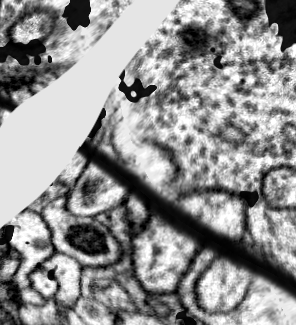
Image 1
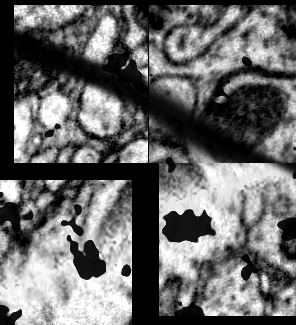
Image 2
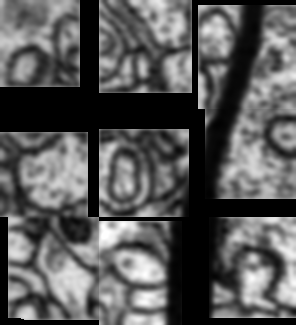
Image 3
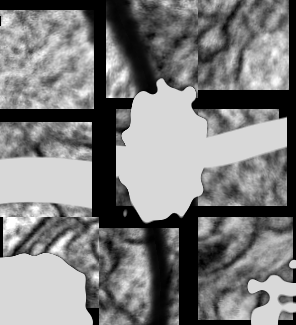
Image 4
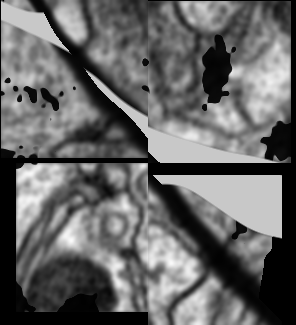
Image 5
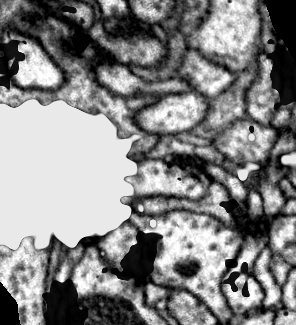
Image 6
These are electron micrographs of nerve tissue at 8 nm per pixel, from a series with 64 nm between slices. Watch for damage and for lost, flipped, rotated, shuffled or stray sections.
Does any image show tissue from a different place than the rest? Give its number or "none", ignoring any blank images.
2

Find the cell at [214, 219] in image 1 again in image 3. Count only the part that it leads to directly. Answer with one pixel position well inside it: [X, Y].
[181, 71]

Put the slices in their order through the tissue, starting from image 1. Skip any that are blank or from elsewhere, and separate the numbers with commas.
1, 3, 4, 5, 6

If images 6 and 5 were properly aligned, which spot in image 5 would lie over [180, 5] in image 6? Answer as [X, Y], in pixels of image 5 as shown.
[226, 25]

